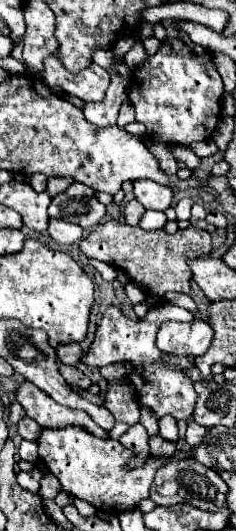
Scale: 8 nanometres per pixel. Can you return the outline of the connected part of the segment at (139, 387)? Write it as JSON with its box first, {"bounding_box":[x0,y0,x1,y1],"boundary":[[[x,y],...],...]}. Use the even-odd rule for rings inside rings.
{"bounding_box":[82,303,196,421],"boundary":[[[164,303],[164,305],[150,307],[150,311],[146,313],[144,319],[132,321],[122,313],[120,307],[110,305],[104,311],[104,315],[96,327],[96,337],[94,337],[88,353],[82,357],[82,363],[88,367],[104,367],[110,363],[130,363],[132,373],[128,375],[128,381],[134,385],[134,391],[138,397],[138,407],[150,409],[156,415],[156,419],[160,419],[164,415],[172,415],[178,421],[190,419],[194,413],[194,405],[196,405],[196,391],[192,389],[192,381],[184,371],[166,365],[168,355],[154,347],[154,339],[156,339],[158,327],[164,321],[190,322],[193,319],[194,317],[188,309]]]}

